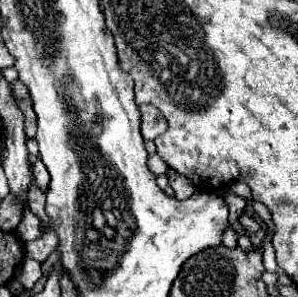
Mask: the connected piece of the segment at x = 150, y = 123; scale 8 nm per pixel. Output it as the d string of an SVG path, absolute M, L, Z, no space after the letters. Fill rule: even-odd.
M142 104L140 106L140 114L142 114L140 130L142 130L144 140L154 140L156 136L160 136L168 128L166 118L162 120L162 112L158 108L154 108L152 104L146 104L146 106Z

